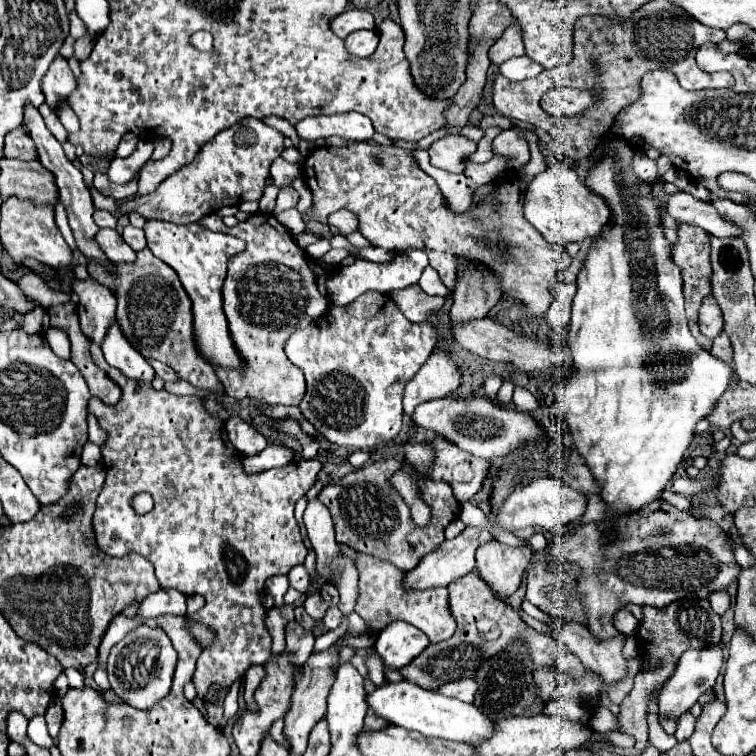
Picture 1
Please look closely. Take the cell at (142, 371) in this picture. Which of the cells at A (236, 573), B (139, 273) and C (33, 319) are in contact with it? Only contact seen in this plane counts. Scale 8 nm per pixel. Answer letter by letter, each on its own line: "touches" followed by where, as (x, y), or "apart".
A: touches (118, 369)
B: touches (129, 342)
C: apart

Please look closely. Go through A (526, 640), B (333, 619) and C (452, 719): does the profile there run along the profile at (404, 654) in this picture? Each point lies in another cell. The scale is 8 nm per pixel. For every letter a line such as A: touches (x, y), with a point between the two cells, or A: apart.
A: touches (410, 661)
B: apart
C: touches (394, 681)

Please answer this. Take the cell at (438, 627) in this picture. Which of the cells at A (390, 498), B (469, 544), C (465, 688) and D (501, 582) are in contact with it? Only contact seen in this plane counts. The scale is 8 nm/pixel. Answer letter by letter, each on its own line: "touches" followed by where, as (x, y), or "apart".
A: touches (383, 559)
B: touches (418, 589)
C: apart
D: apart

